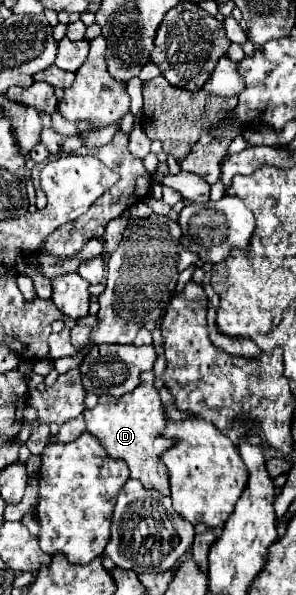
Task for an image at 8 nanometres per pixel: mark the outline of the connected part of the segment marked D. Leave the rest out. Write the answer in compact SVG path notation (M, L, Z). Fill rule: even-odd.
M140 384L136 390L126 394L124 398L112 398L108 394L100 396L98 404L92 410L84 412L86 428L92 436L98 438L102 448L110 458L120 458L130 468L130 478L136 478L144 484L144 488L156 488L164 496L170 494L168 484L168 468L160 462L160 454L164 448L164 438L160 430L166 426L166 414L162 410L162 402L158 390L154 386Z

